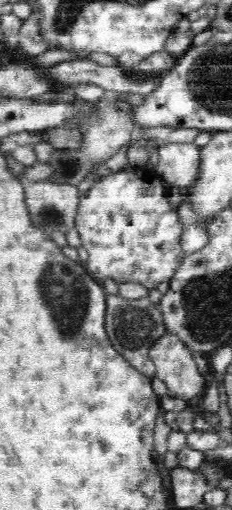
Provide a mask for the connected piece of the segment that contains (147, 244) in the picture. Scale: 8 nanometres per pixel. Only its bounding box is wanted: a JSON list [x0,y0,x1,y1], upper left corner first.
[75,168,186,290]

